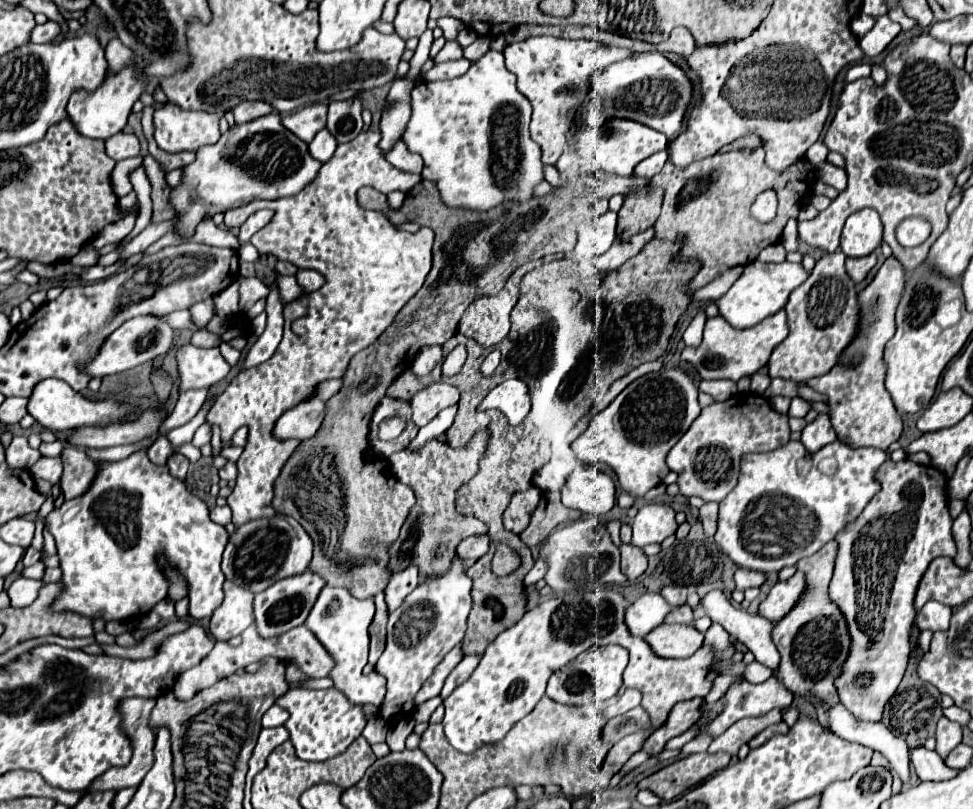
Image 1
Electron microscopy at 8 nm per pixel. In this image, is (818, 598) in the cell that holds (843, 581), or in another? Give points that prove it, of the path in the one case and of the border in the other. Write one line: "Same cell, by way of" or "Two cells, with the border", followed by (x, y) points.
Two cells, with the border (838, 542), (838, 554), (835, 560), (834, 574), (831, 576), (829, 594), (832, 601), (840, 607), (842, 613), (846, 616), (848, 626)

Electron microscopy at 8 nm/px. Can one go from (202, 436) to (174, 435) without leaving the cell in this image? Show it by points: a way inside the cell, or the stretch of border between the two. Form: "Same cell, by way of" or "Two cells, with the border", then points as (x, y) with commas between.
Two cells, with the border (191, 444), (197, 429), (206, 422)

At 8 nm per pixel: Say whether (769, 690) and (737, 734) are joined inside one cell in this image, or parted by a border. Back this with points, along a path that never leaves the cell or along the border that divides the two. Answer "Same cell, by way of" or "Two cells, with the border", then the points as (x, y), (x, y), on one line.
Two cells, with the border (713, 738), (722, 735), (724, 731), (727, 731), (739, 720), (761, 717), (775, 708), (781, 709), (781, 711)

